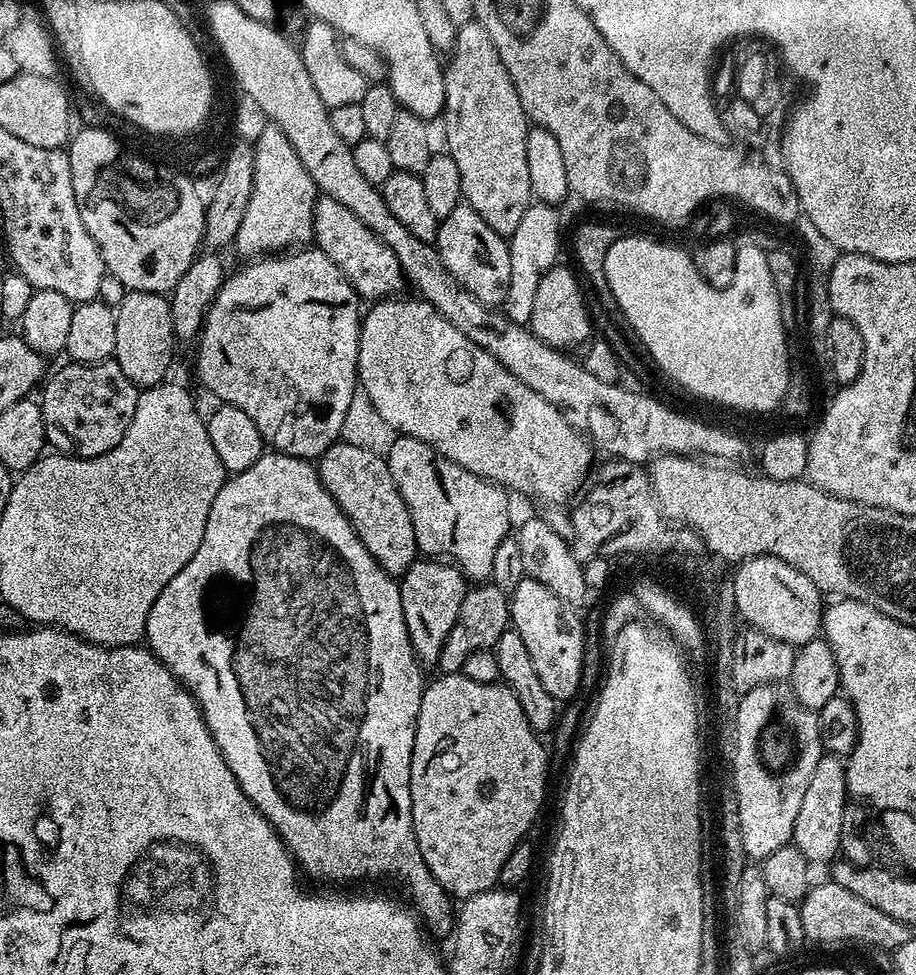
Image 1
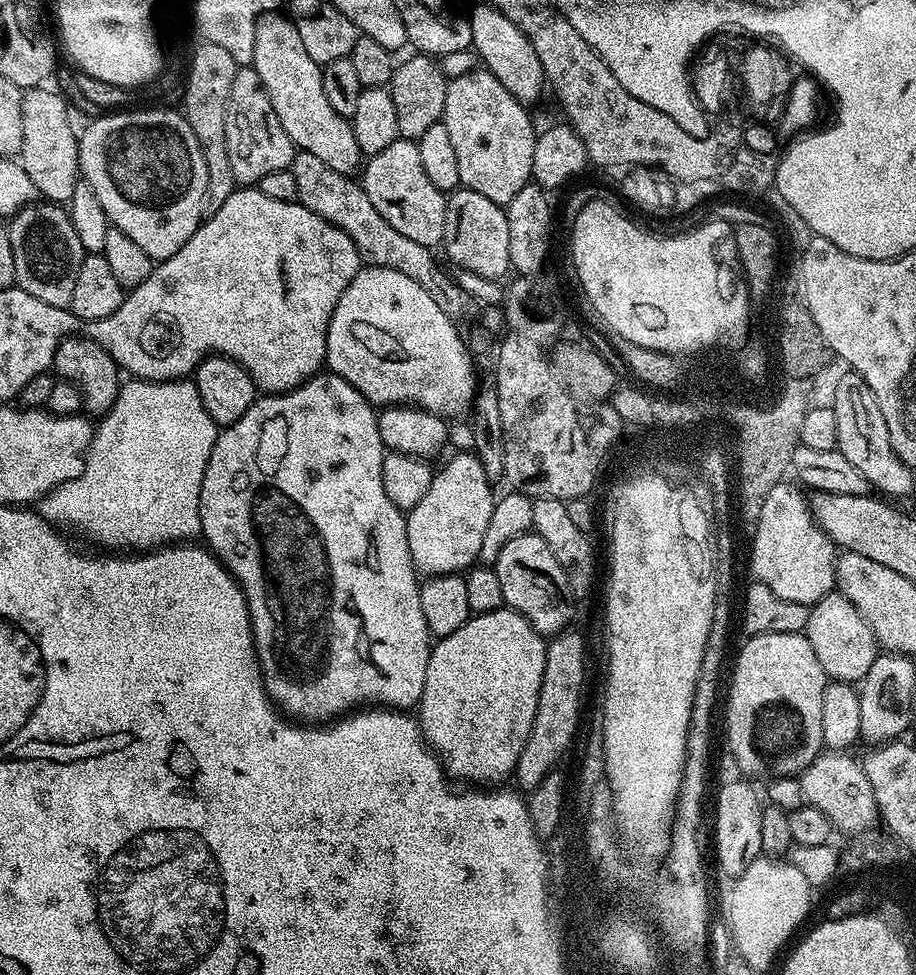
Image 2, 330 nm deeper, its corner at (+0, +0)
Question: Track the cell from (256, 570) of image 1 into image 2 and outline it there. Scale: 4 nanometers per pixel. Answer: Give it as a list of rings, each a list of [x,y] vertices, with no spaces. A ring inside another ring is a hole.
[[[331,374],[311,376],[306,383],[289,392],[261,395],[252,403],[250,410],[238,418],[238,422],[227,425],[216,437],[214,450],[210,450],[210,462],[206,462],[206,474],[202,478],[202,540],[236,577],[236,583],[244,591],[252,623],[252,640],[256,644],[256,657],[264,675],[268,699],[285,717],[308,726],[331,722],[361,706],[415,709],[426,686],[426,662],[432,653],[432,644],[426,618],[422,618],[418,573],[406,542],[406,516],[398,506],[394,506],[394,502],[390,502],[382,486],[382,462],[386,449],[382,434],[378,434],[377,415],[377,409],[368,403],[368,399],[342,377]]]

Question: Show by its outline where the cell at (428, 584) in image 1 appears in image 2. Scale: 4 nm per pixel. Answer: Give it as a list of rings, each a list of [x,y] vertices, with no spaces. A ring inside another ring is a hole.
[[[457,451],[441,468],[435,469],[430,490],[406,514],[406,542],[417,573],[425,577],[450,576],[477,563],[492,513],[492,488],[493,481],[471,451]]]

